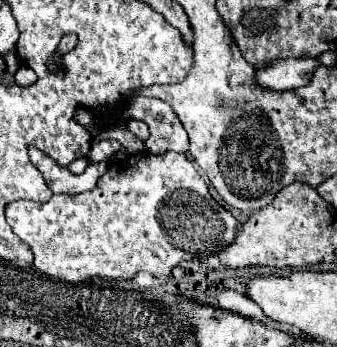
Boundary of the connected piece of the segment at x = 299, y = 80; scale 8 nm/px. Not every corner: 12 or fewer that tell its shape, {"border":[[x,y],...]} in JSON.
{"border":[[317,59],[271,63],[257,79],[265,87],[307,85]]}

